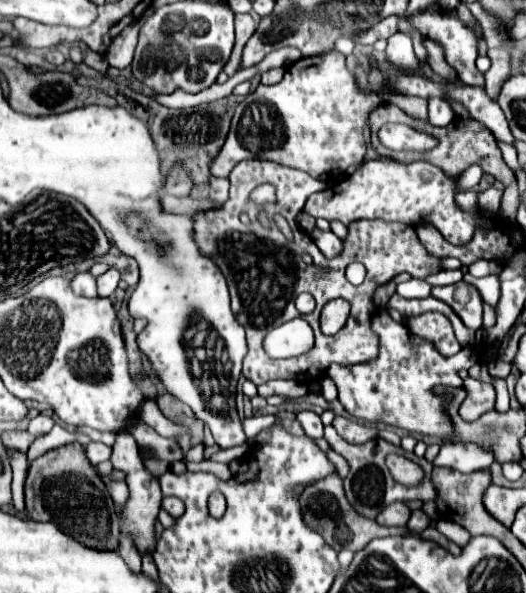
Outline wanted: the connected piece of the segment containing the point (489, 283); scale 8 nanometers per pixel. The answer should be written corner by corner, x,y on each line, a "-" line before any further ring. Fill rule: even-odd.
466,273
464,275
464,281
470,283
470,285
474,285
478,289
480,297
486,303
490,303
492,307
496,307
498,299
500,299
500,283
498,283
498,277
496,275
488,275
488,277
482,277
482,279
476,279
470,273

